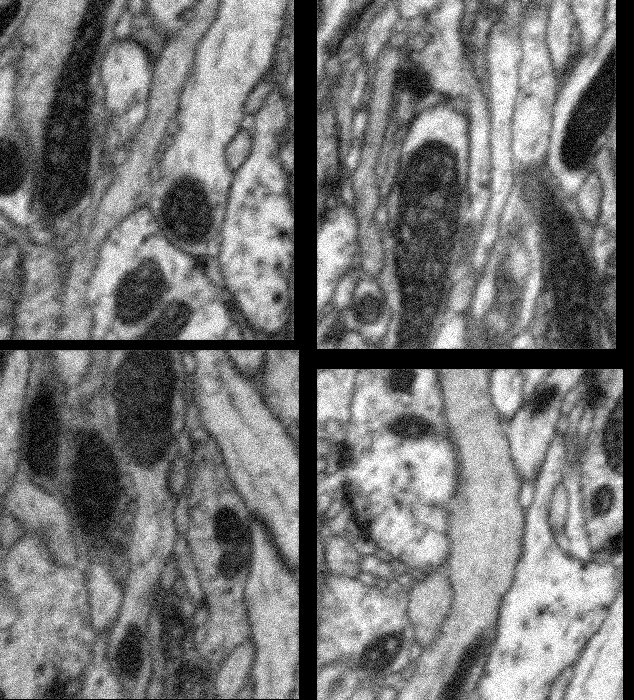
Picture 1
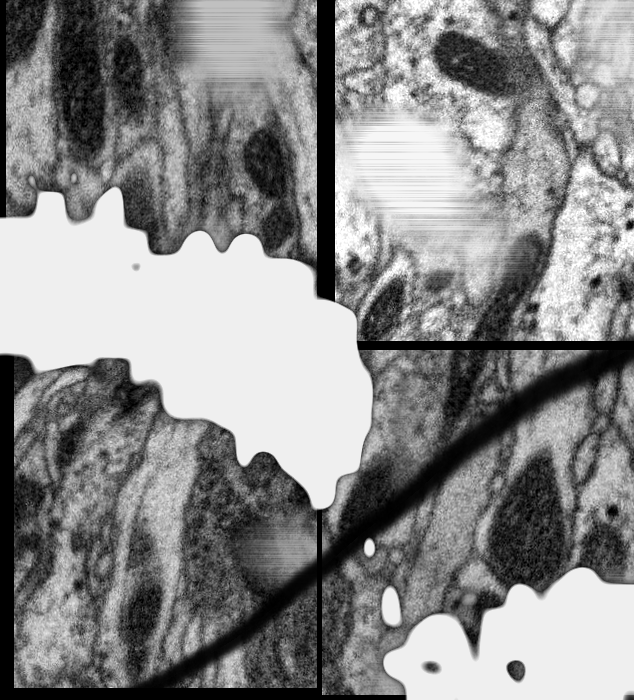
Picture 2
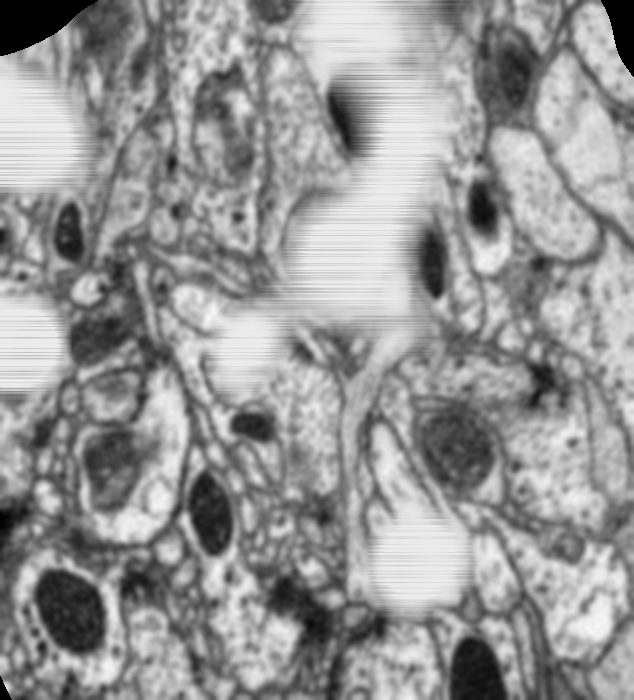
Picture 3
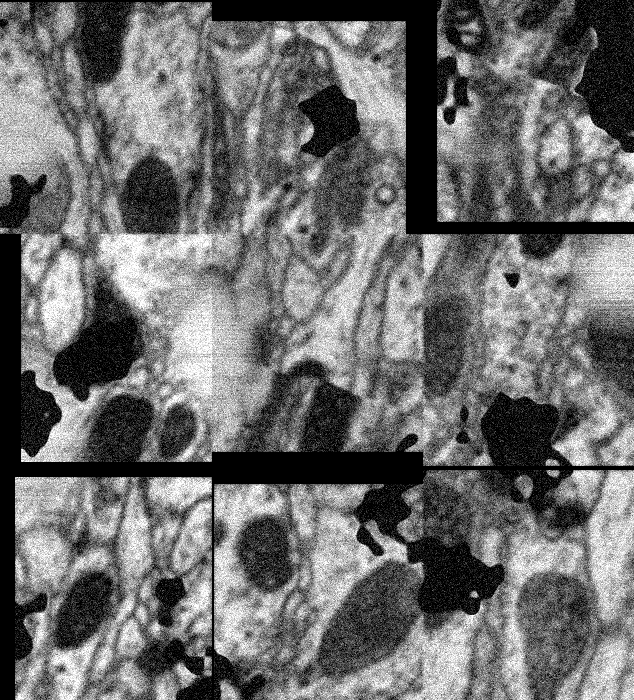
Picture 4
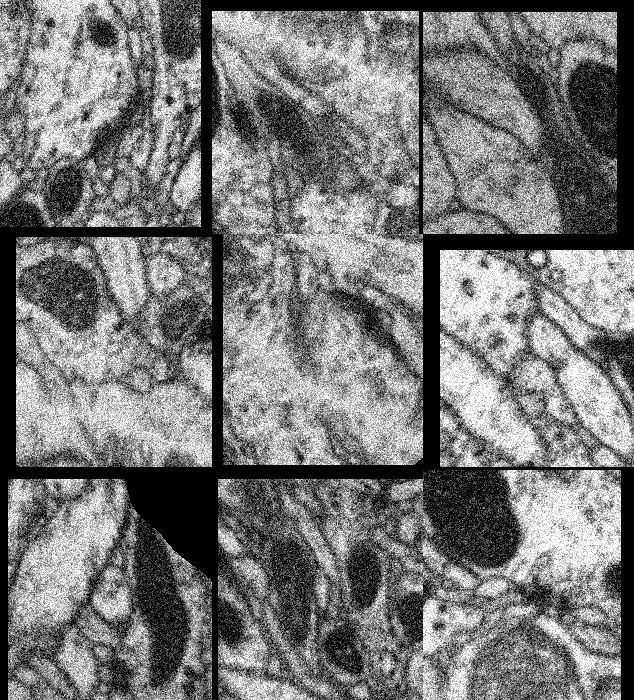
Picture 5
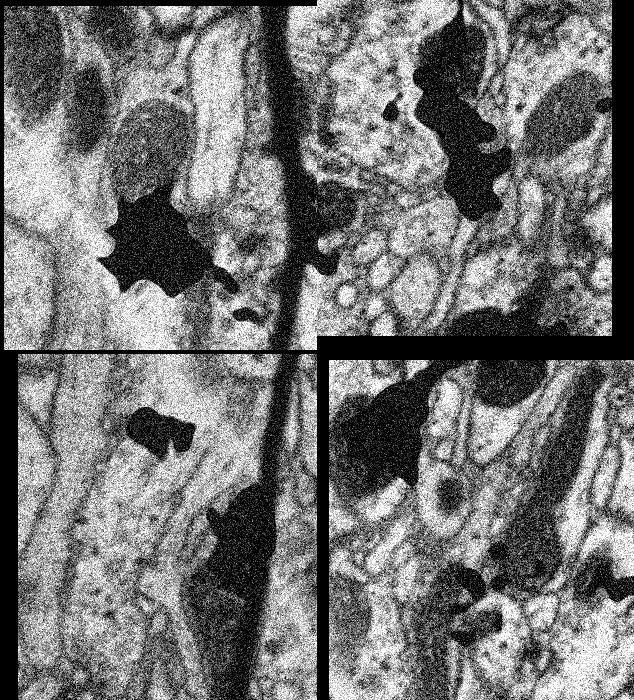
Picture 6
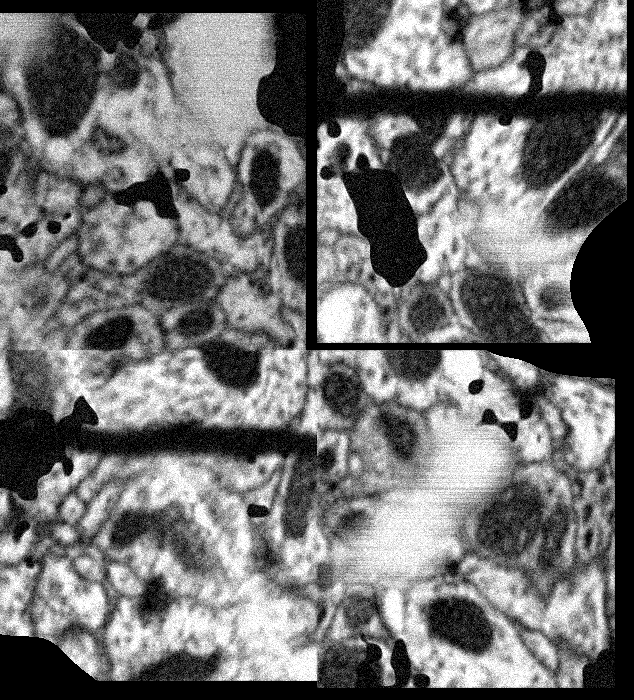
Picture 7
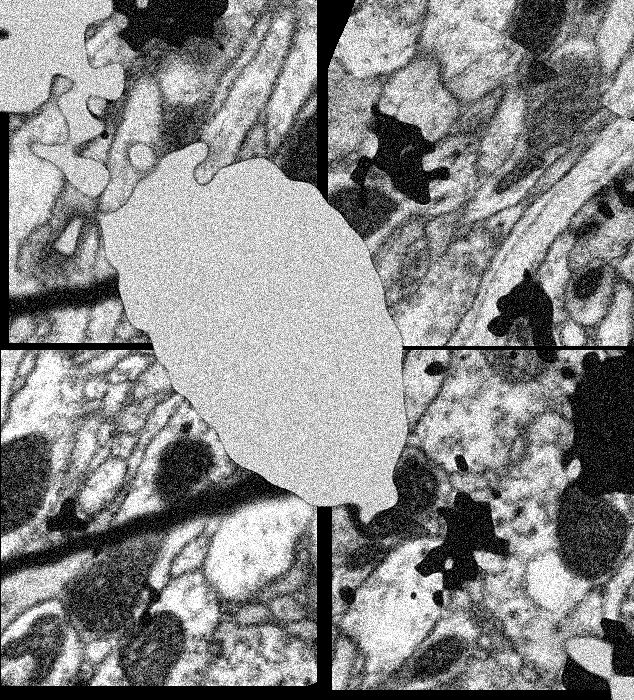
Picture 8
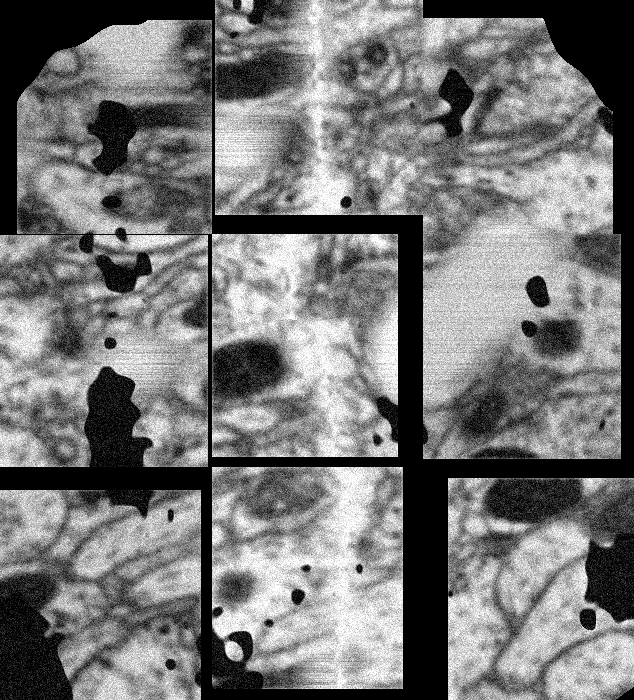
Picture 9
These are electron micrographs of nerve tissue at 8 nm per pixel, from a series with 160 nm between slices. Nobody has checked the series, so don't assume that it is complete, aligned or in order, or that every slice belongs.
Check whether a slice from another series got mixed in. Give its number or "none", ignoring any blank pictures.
7

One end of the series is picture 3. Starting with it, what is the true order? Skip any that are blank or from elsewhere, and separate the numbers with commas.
3, 9, 5, 4, 6, 8, 2, 1

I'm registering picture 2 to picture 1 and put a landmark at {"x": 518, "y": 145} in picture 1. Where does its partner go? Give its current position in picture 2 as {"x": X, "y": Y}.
{"x": 237, "y": 501}

